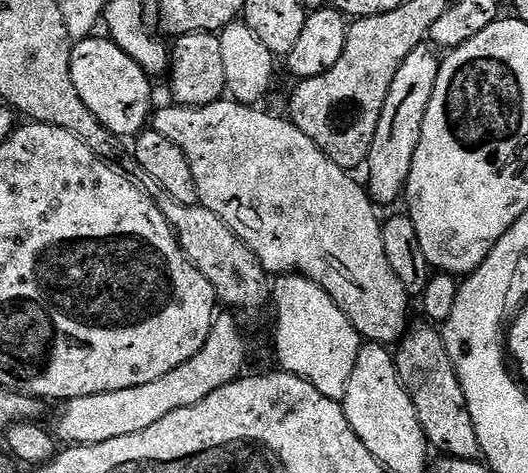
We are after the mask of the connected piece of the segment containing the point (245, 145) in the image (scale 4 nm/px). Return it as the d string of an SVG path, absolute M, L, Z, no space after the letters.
M222 99L210 105L204 105L201 109L192 109L176 103L169 103L166 109L160 109L158 108L152 114L151 128L159 131L159 135L171 139L171 143L175 143L175 147L179 147L183 151L183 155L187 155L187 163L191 163L191 175L195 175L199 204L205 209L210 209L215 215L219 215L219 219L223 219L223 223L227 223L227 227L231 227L231 231L237 238L244 241L246 247L257 256L259 263L265 268L266 274L297 274L311 279L319 287L323 287L323 291L327 291L327 295L331 295L331 299L335 299L339 311L343 311L343 315L347 315L347 319L351 319L355 331L366 342L386 347L396 346L400 342L411 325L411 320L409 321L411 295L405 290L403 283L399 283L395 271L391 271L391 263L387 263L387 251L383 251L383 235L381 234L383 221L380 216L377 218L378 206L370 197L368 188L362 182L360 185L353 178L356 176L352 172L340 169L334 161L327 159L327 155L323 155L323 151L319 151L319 147L315 147L315 143L311 143L311 139L307 139L307 135L303 135L303 131L299 131L299 127L295 127L292 120L286 119L284 116L282 116L283 118L276 117L273 113L264 113L261 107L240 105L235 100Z

